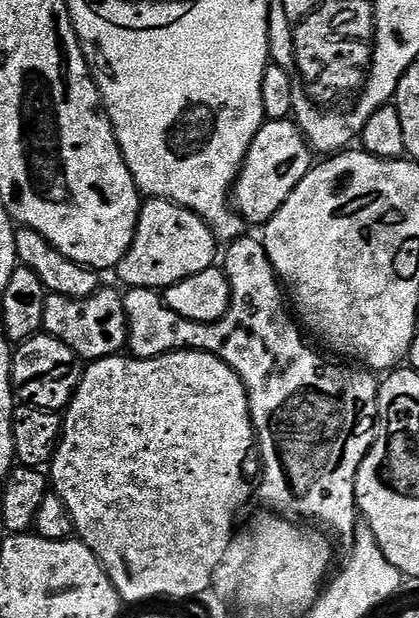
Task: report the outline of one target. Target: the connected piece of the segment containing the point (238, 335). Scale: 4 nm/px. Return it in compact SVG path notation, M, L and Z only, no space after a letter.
M249 235L238 236L226 247L229 248L226 252L224 249L223 267L231 286L231 306L222 320L217 320L214 324L191 322L175 314L154 289L128 289L124 293L125 313L129 323L128 351L138 360L150 360L167 352L200 350L227 362L227 366L231 366L231 370L239 374L249 395L249 413L253 419L259 456L261 452L261 464L265 467L265 477L261 480L261 496L269 503L266 505L278 513L312 522L330 533L338 532L345 538L352 537L359 523L355 494L359 466L377 441L378 377L361 366L344 368L341 364L324 360L301 337L301 332L297 329L298 321L293 321L285 309L287 296L278 281L277 272L267 258L264 243L258 237L256 240Z

